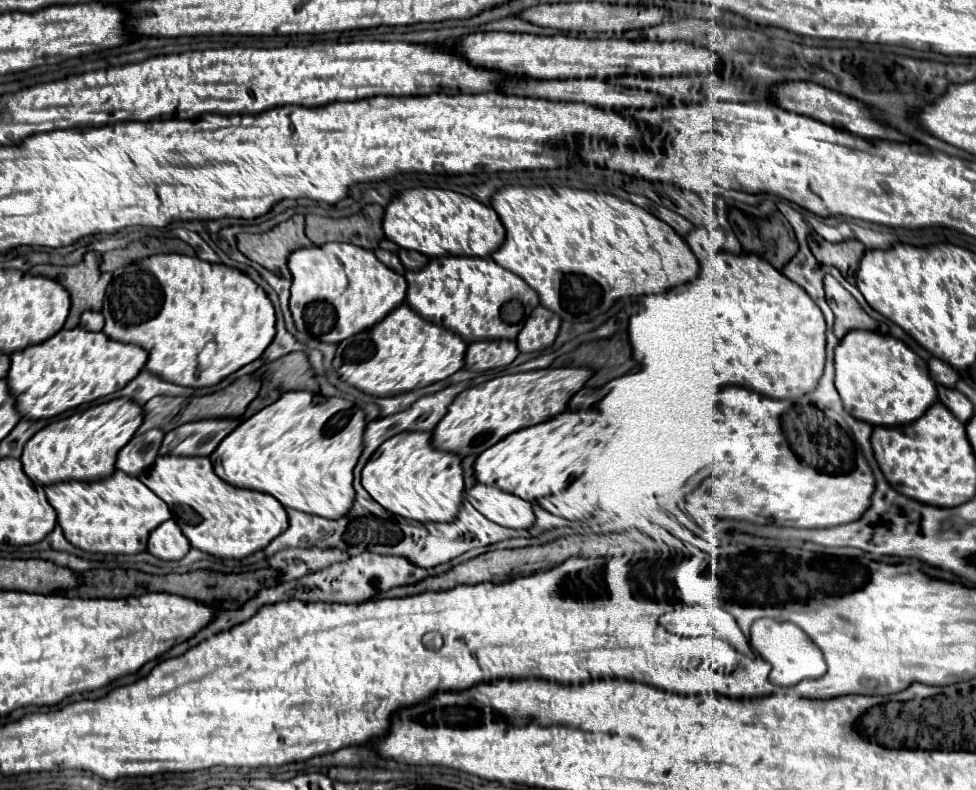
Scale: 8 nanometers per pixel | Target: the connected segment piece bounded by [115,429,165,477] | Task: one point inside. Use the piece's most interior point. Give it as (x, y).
(138, 454)

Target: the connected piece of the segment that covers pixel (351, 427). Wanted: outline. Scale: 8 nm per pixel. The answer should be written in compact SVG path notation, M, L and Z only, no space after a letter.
M287 391L281 397L247 417L239 423L209 455L215 473L235 485L245 489L255 489L273 495L283 507L297 511L339 519L343 517L355 499L353 491L353 467L361 455L361 435L365 429L365 413L351 401L339 397L321 399L317 393L309 391Z

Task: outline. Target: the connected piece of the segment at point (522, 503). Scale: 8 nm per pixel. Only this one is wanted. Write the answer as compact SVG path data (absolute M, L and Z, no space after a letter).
M477 483L467 493L469 503L489 521L509 529L531 529L535 523L533 505L517 495L505 493L499 487Z

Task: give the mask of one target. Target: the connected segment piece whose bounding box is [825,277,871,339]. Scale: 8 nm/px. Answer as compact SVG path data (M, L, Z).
M825 277L825 293L827 303L835 313L835 335L841 339L847 331L853 329L869 329L869 315L861 309L861 305L837 283L833 277Z

